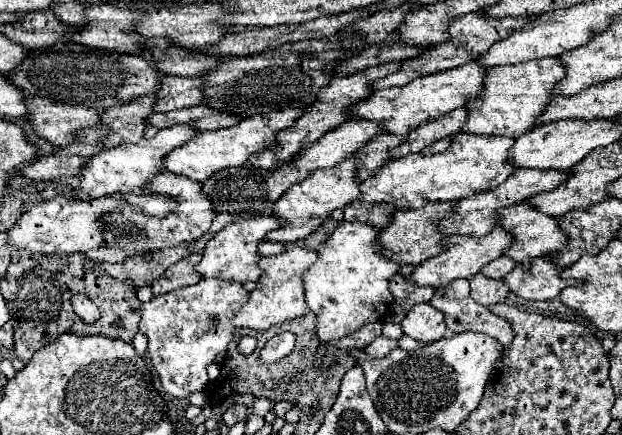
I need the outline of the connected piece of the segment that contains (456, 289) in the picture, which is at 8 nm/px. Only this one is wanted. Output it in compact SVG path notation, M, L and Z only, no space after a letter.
M456 279L456 281L452 281L452 283L446 285L446 287L438 287L438 289L434 291L434 297L430 299L430 305L444 313L444 317L446 317L446 327L448 327L448 331L452 331L452 333L478 331L478 333L484 333L484 335L488 335L488 337L494 337L504 349L510 345L510 341L512 341L512 337L514 337L512 325L510 325L506 319L502 319L502 317L490 313L486 307L478 305L478 303L470 297L470 293L468 293L468 281L466 281L466 279Z

